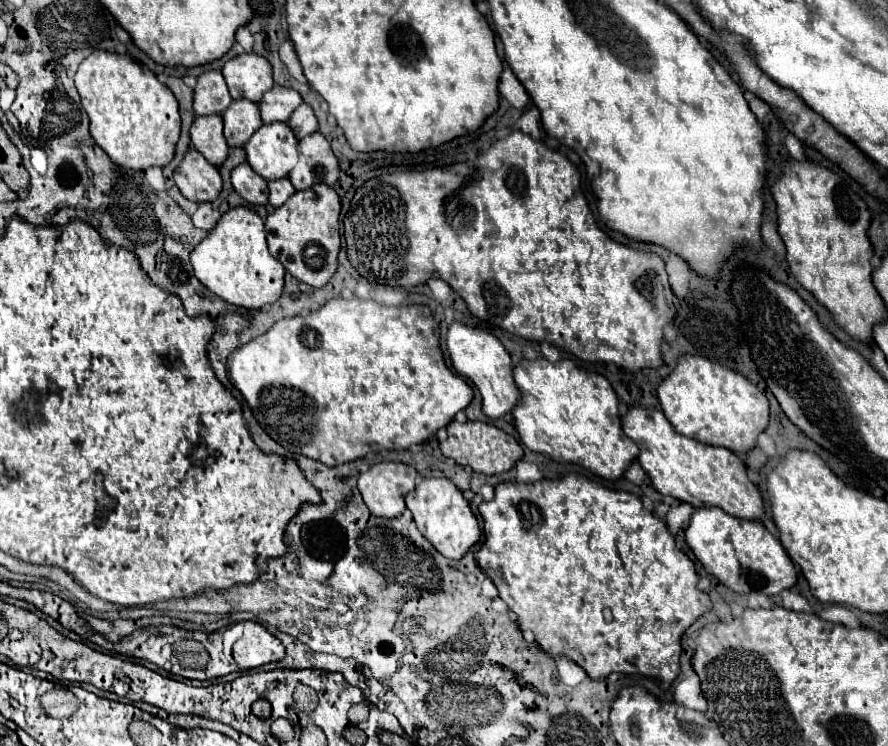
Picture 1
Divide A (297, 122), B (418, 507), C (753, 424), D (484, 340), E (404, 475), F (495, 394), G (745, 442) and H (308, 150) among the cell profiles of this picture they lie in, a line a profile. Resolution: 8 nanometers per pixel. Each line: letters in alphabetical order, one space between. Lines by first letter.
A
B
C G
D F
E
H

